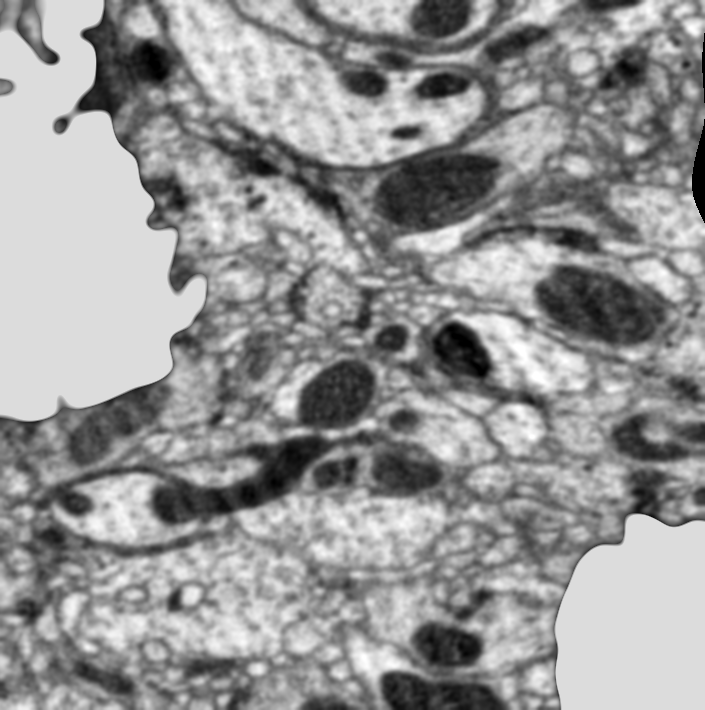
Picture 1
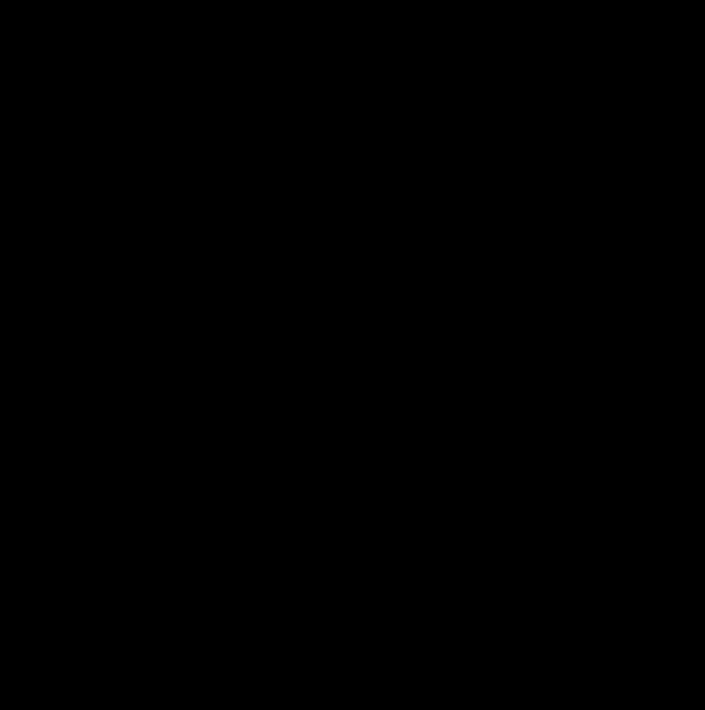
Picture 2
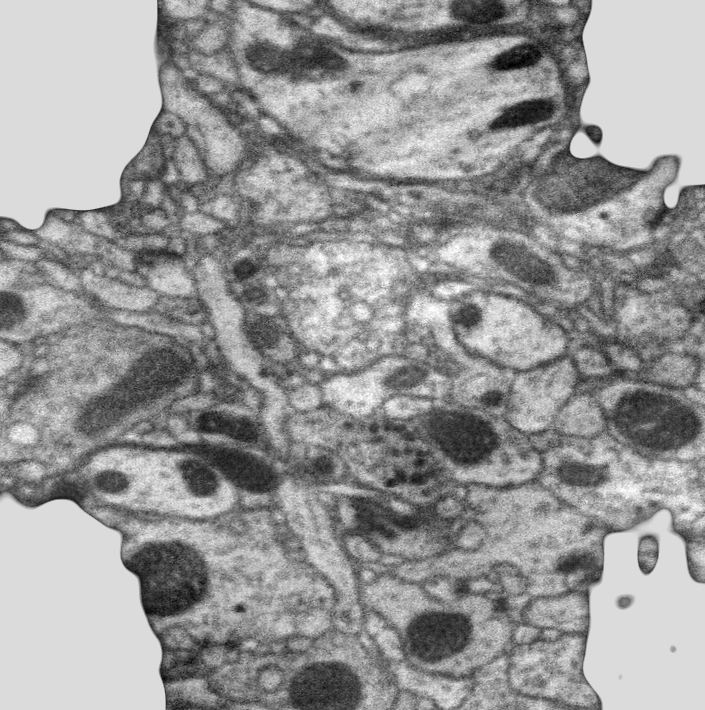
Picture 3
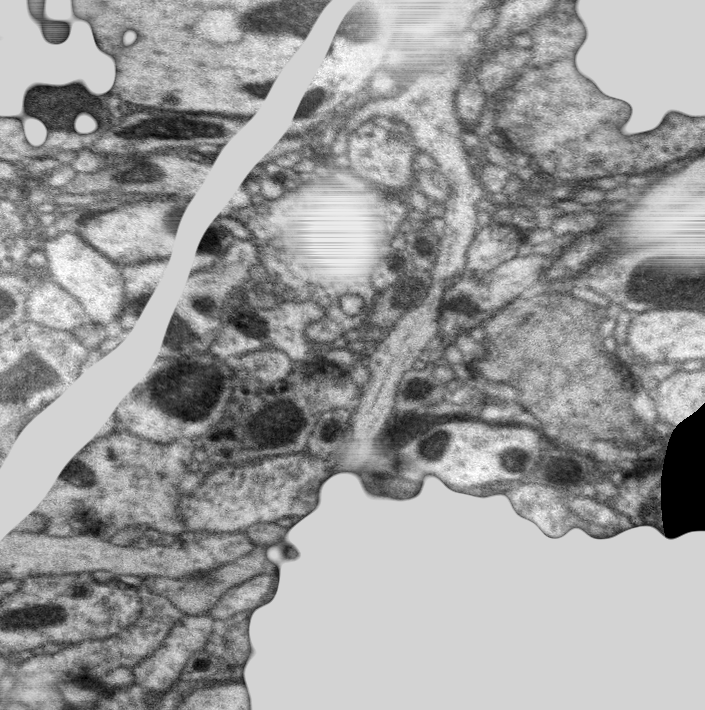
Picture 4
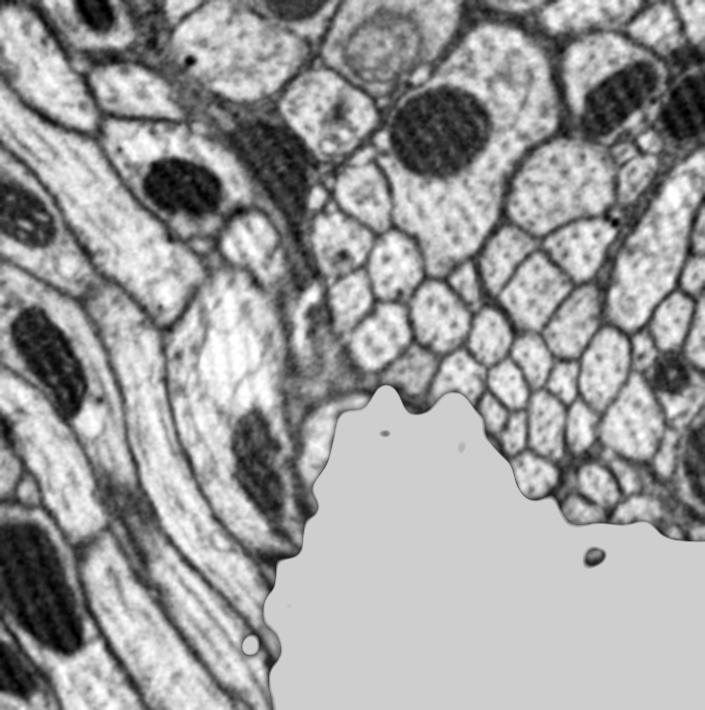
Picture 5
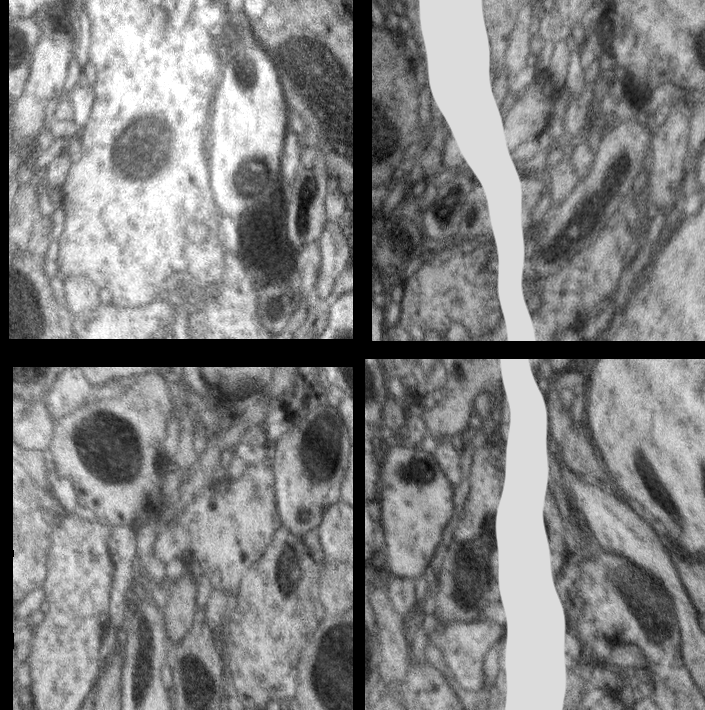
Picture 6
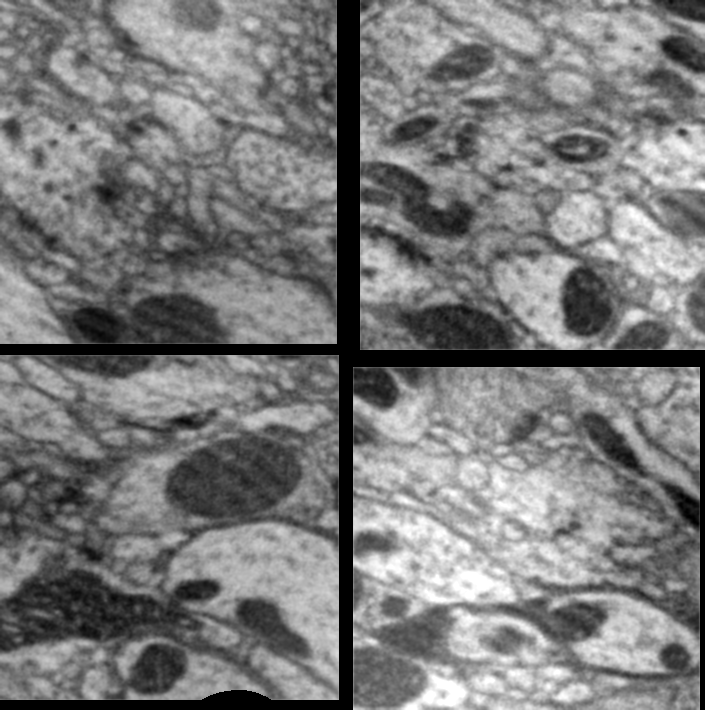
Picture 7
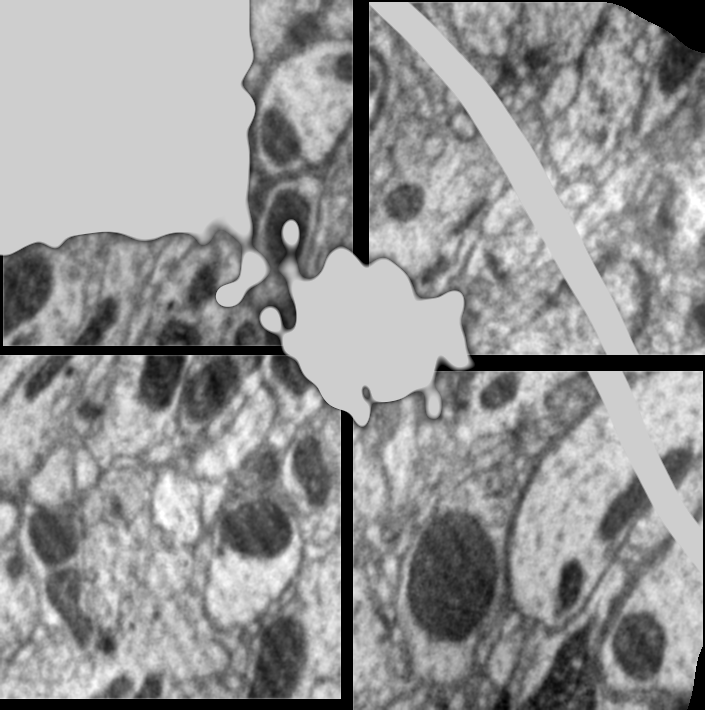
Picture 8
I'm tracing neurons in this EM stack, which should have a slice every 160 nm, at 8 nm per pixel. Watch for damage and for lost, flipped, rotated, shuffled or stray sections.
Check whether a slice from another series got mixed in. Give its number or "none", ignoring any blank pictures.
5

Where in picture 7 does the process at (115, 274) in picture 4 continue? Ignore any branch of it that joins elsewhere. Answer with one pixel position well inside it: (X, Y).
(580, 216)

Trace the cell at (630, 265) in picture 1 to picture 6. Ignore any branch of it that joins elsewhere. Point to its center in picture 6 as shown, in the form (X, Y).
(462, 645)

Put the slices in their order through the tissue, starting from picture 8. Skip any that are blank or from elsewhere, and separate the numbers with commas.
8, 7, 1, 6, 3, 4

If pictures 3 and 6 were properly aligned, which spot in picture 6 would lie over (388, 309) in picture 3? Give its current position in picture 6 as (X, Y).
(430, 386)

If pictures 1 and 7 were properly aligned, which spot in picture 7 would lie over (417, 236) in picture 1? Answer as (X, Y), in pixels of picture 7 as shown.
(262, 433)

